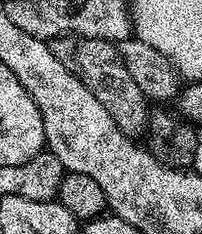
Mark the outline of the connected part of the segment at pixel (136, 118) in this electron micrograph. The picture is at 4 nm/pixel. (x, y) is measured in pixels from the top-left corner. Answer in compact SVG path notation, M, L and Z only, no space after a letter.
M65 36L51 39L50 45L54 56L58 56L58 60L62 60L62 64L66 64L66 68L70 68L70 72L74 72L74 76L78 76L78 80L82 80L82 84L86 84L90 92L94 92L98 104L102 104L102 108L110 112L114 124L118 124L127 138L140 140L147 135L150 103L142 88L134 84L134 76L130 76L126 69L117 43L101 38Z

